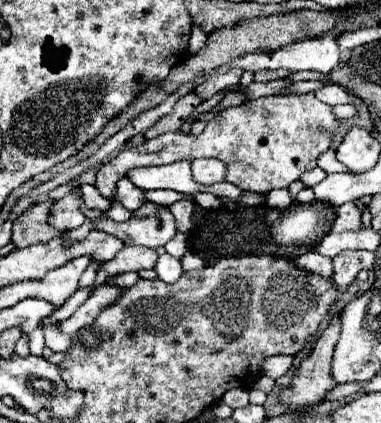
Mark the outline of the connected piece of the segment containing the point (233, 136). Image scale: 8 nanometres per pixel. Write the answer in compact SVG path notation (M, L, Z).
M285 94L285 96L263 96L247 100L239 106L229 106L219 112L205 130L193 138L183 132L167 132L139 146L123 150L111 162L107 162L99 174L95 186L103 196L111 200L115 182L133 168L139 166L161 166L173 160L193 158L219 158L227 164L227 182L251 192L271 192L275 188L287 188L299 180L303 172L317 166L317 158L329 148L335 138L341 120L333 114L329 104L309 94Z

